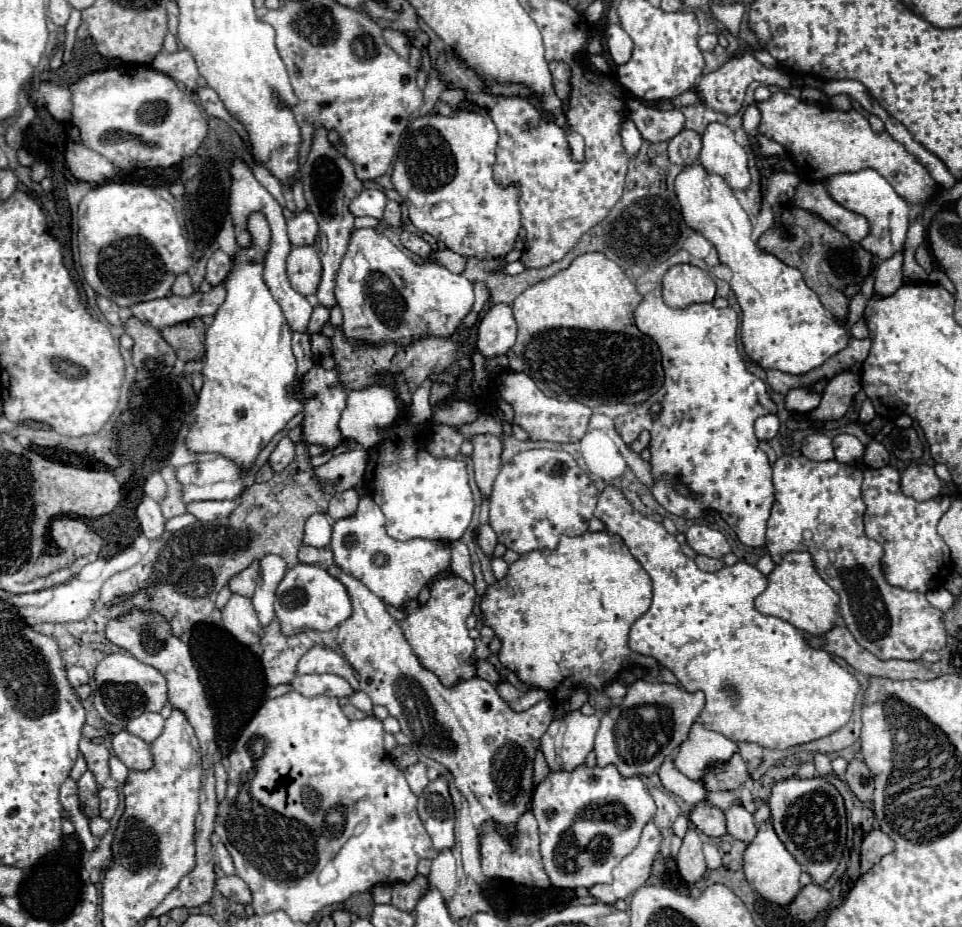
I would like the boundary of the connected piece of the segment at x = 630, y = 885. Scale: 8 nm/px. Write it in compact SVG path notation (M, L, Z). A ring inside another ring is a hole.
M647 822L637 848L631 854L627 854L621 860L621 864L613 870L613 882L595 884L589 888L589 894L595 900L601 900L603 904L609 906L615 904L617 900L627 900L637 888L641 888L647 882L651 864L659 854L659 844L661 844L661 832L653 822Z

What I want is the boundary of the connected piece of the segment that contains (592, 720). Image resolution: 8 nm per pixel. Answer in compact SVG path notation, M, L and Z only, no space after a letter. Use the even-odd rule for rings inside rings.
M579 710L555 718L541 738L541 750L547 766L555 770L575 770L593 750L597 734L597 716L583 716Z

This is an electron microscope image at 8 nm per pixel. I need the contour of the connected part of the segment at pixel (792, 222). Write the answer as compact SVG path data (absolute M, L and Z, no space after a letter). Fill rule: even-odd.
M789 208L781 216L781 224L767 230L759 242L759 250L775 254L783 264L795 266L801 270L803 280L815 294L819 294L819 300L823 306L837 318L843 320L847 316L847 304L849 300L841 294L841 290L849 284L861 284L869 272L871 272L871 254L861 248L861 244L851 242L843 232L835 230L831 224L827 224L817 214L803 210L803 208ZM781 228L789 230L789 238L781 238Z

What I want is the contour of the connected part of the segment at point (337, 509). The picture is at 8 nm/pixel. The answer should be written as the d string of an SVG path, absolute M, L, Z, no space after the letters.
M347 490L347 492L337 494L337 496L331 498L329 508L327 508L327 514L329 514L333 520L347 518L347 516L355 514L355 510L357 510L357 502L359 502L357 492L355 492L355 490Z

